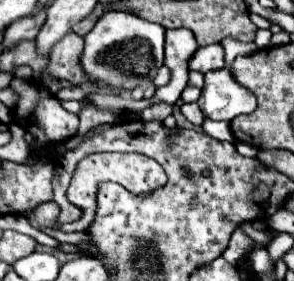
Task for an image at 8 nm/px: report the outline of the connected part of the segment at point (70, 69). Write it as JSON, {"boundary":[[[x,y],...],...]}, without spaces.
{"boundary":[[[69,32],[51,48],[49,64],[47,64],[49,76],[53,76],[57,80],[67,80],[73,86],[95,86],[99,90],[105,90],[105,92],[111,92],[117,96],[121,96],[125,92],[119,88],[111,88],[107,84],[91,82],[91,78],[85,74],[85,70],[81,66],[81,54],[83,54],[83,38],[79,38],[75,32]]]}

